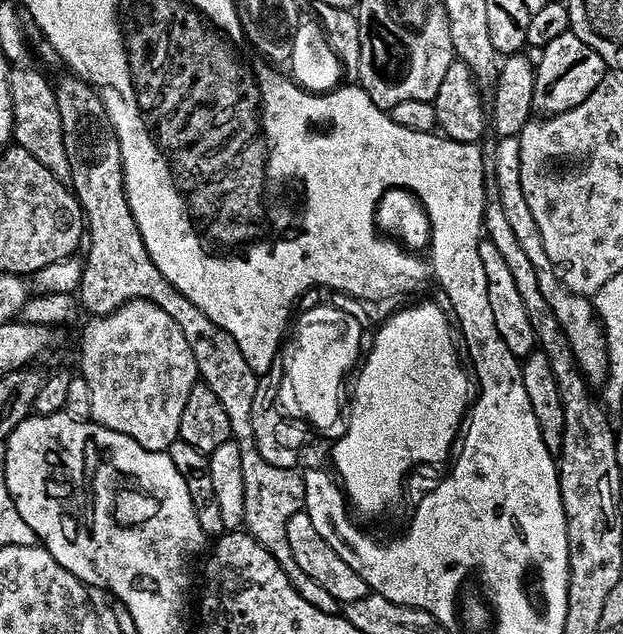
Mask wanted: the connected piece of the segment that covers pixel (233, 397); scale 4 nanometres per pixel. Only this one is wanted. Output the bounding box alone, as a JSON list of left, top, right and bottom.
[63,114,339,614]

